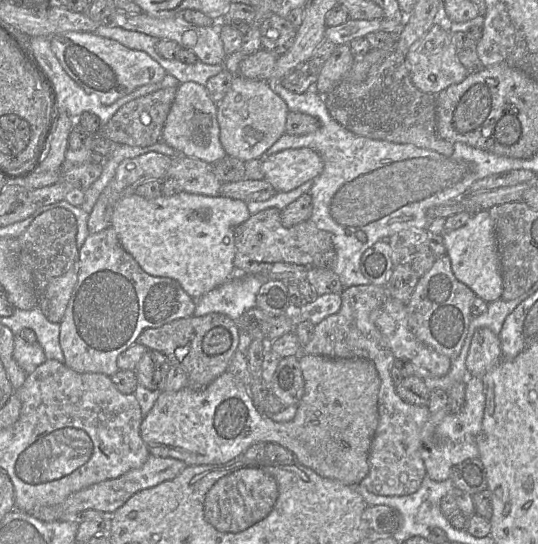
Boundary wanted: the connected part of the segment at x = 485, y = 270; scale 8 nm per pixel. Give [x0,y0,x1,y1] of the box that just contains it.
[442,210,503,303]

